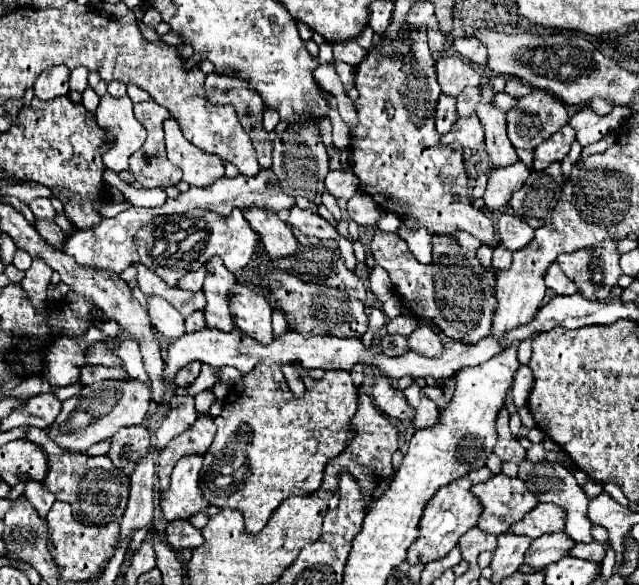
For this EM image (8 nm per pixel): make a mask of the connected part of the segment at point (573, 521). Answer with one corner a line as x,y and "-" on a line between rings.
525,459
523,463
519,463
519,479
523,479
527,483
527,489
531,493
537,495
537,499
541,503
553,503
565,509
567,513
567,523
565,523
565,531
571,539
575,539
577,543
589,543
593,541
591,537
591,521
587,517
587,495
583,493
583,489
577,485
573,473
563,467
561,463
551,463
551,461
541,461
541,463
531,463
529,459

